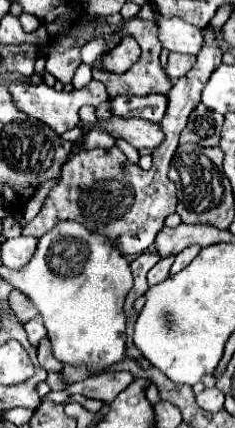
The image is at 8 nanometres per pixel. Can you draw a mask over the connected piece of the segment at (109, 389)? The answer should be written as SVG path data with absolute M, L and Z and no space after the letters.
M103 372L99 376L87 378L83 382L77 382L67 388L69 394L83 394L87 398L101 400L105 404L113 402L115 396L125 390L135 378L129 372Z

